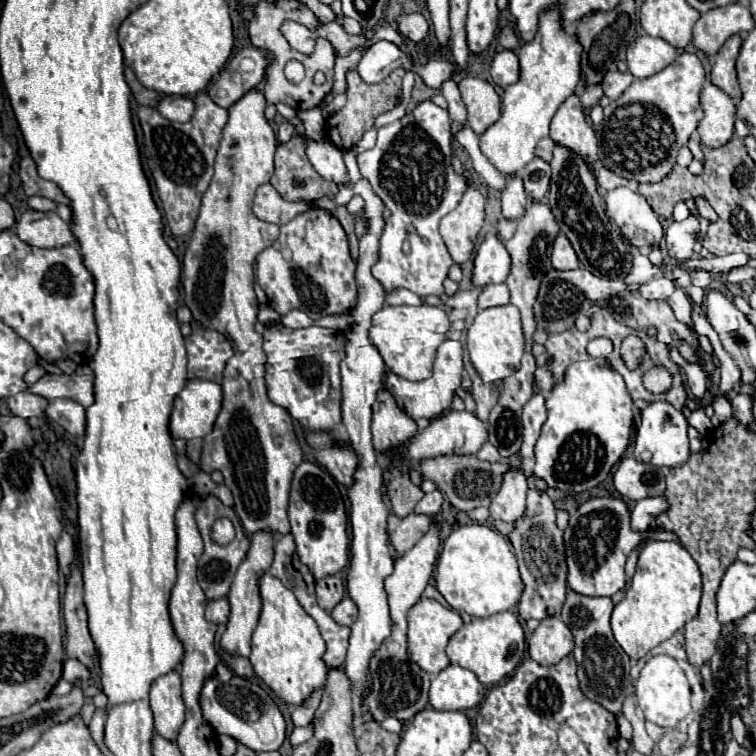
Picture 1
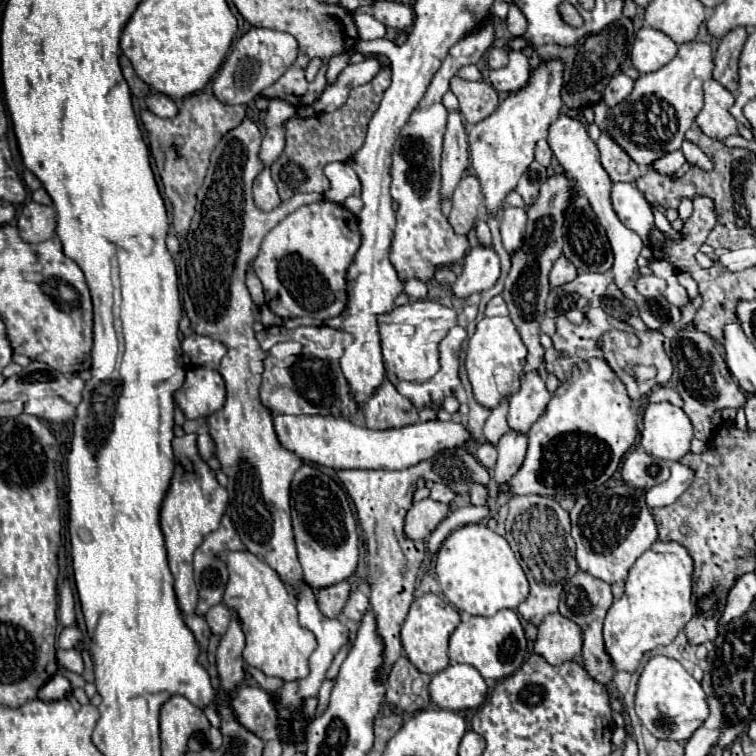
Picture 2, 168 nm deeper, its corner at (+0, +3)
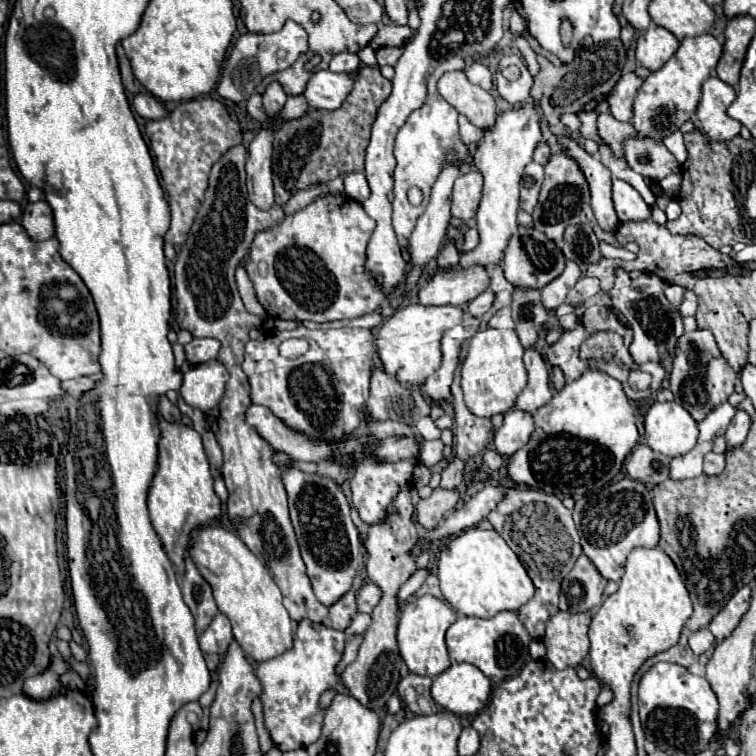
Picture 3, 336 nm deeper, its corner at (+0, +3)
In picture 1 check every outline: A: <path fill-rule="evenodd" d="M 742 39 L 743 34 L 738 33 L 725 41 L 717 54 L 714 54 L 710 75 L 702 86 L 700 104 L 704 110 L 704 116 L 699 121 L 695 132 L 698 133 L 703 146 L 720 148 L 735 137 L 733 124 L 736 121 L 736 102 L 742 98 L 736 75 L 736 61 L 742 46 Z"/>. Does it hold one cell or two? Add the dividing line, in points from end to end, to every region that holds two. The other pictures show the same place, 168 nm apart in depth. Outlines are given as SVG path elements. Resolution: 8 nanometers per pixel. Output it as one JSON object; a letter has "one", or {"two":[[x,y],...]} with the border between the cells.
{"A":{"two":[[707,80],[709,79],[720,87],[735,102]]}}

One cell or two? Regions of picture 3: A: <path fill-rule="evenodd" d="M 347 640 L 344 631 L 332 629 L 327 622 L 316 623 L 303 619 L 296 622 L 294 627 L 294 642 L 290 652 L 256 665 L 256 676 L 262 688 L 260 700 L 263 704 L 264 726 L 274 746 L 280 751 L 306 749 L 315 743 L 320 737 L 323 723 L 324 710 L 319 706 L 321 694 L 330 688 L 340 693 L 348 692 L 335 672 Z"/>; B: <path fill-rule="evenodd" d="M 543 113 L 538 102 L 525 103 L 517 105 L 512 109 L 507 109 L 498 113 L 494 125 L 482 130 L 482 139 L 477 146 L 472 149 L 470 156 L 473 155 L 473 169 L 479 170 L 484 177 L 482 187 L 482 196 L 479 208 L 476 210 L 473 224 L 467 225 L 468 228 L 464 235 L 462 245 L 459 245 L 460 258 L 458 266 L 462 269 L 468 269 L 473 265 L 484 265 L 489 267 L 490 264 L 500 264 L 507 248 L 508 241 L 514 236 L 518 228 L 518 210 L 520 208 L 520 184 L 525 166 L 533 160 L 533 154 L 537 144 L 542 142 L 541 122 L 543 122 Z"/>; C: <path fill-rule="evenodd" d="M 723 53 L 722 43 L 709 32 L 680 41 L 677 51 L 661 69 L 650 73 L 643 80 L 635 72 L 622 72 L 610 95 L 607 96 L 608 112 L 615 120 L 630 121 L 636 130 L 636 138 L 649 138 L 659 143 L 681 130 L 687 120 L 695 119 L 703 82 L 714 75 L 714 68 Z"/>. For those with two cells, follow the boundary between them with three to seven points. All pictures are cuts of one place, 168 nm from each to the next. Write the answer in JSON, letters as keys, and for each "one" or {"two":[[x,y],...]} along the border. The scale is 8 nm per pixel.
{"A":"one","B":{"two":[[472,224],[478,230],[478,243],[472,249],[460,254]]},"C":{"two":[[644,80],[635,93],[630,120]]}}

